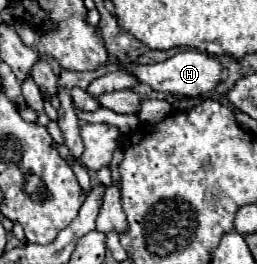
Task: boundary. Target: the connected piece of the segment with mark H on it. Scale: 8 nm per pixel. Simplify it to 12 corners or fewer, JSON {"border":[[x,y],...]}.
{"border":[[200,51],[154,65],[126,65],[154,91],[200,97],[224,65]]}

